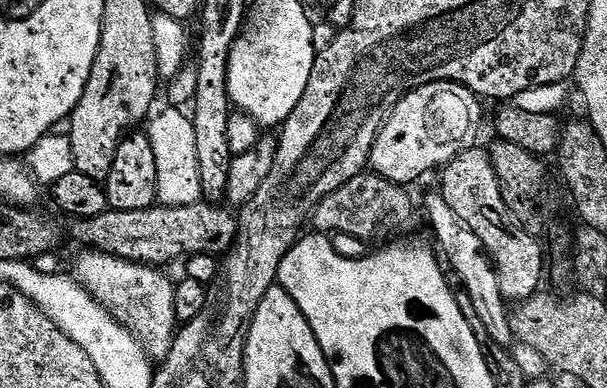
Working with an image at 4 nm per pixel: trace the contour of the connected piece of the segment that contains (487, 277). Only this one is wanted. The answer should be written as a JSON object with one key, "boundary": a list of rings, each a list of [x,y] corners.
{"boundary":[[[433,191],[426,195],[425,213],[429,216],[429,225],[433,228],[434,235],[437,236],[438,246],[436,245],[436,248],[439,250],[440,256],[444,258],[447,265],[447,260],[449,260],[448,268],[451,273],[451,268],[453,268],[454,275],[461,280],[461,285],[465,288],[466,295],[469,296],[470,306],[468,305],[468,308],[471,313],[471,308],[473,308],[472,316],[479,323],[483,323],[487,335],[491,335],[491,339],[495,339],[495,343],[506,347],[512,346],[514,339],[509,322],[510,310],[507,308],[503,291],[499,287],[497,268],[489,260],[489,254],[486,253],[479,235],[475,235],[475,231],[471,231],[471,227],[467,227],[467,223],[463,223],[463,219],[459,219],[459,215],[455,215],[455,211],[451,211],[447,199],[443,199],[443,195],[439,191]]]}

